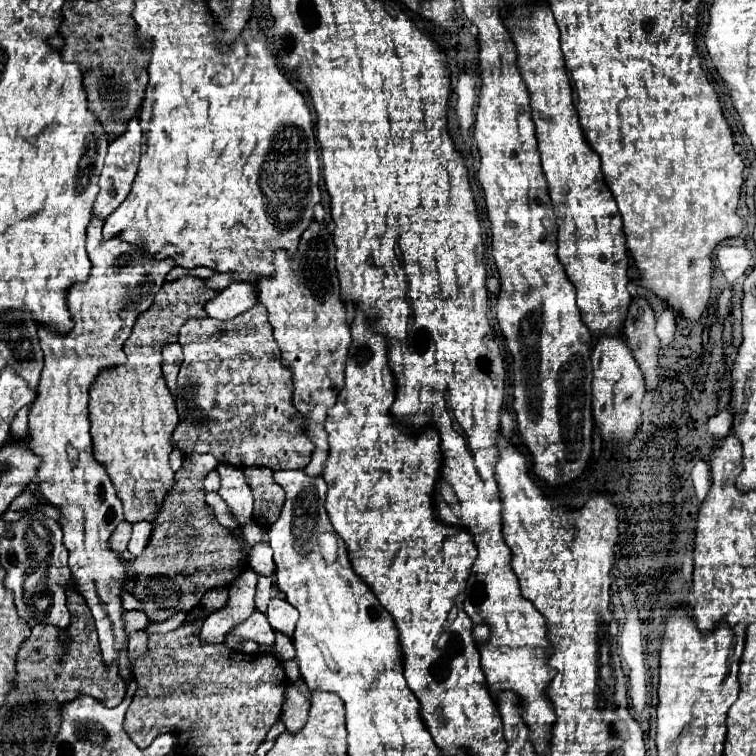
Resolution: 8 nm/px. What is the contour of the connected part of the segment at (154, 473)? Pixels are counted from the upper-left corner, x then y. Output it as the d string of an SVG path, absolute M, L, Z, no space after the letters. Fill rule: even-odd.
M182 277L178 283L164 283L150 311L142 313L126 341L128 363L106 369L90 389L90 421L96 461L104 465L110 481L124 503L128 523L154 523L166 493L174 487L174 471L168 455L172 453L172 433L178 425L174 397L162 377L162 347L178 341L178 329L186 319L204 319L204 305L216 291L206 289L198 277Z

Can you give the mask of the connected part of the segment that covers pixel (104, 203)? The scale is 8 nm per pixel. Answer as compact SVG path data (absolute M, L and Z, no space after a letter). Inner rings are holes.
M134 117L128 131L108 147L106 163L100 173L100 193L94 203L94 217L106 219L130 193L140 161L140 123Z

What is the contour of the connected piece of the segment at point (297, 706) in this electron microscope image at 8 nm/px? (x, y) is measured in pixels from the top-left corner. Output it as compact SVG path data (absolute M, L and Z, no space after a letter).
M290 687L286 701L284 701L284 707L282 707L282 721L288 729L288 733L298 733L306 725L308 707L310 705L308 705L306 697L298 689Z

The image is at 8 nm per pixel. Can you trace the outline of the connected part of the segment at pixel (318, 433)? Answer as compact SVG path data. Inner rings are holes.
M314 221L310 229L302 235L296 255L288 257L286 251L276 251L276 259L274 259L276 275L270 279L262 279L258 283L258 301L268 311L268 323L272 325L272 333L280 349L282 365L292 371L292 383L294 383L292 403L300 411L306 423L306 435L310 435L310 441L314 443L312 461L304 469L308 475L322 475L322 467L328 457L328 441L326 441L326 431L324 431L326 411L336 403L338 393L344 387L344 365L348 359L348 347L352 343L350 327L346 321L348 311L344 303L340 301L340 285L338 285L338 273L334 267L334 253L336 253L336 247L334 247L332 235L328 233L324 225L318 225Z

